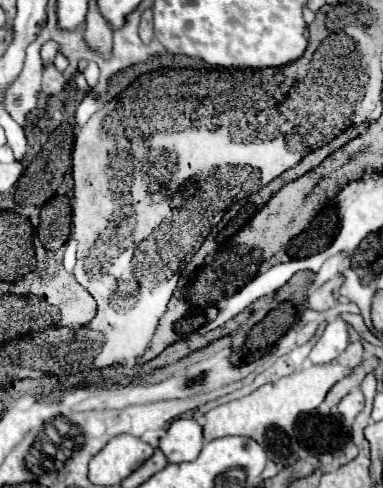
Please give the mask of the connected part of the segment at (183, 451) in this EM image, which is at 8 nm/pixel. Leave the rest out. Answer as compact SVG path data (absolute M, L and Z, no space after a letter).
M176 419L168 427L166 435L160 437L158 447L166 455L168 463L194 461L204 445L202 427L194 419Z

